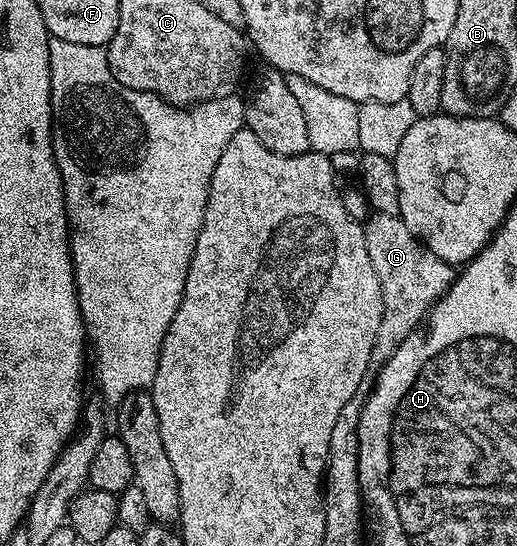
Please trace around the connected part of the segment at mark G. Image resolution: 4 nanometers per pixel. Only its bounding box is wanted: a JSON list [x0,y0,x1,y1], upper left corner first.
[363,214,457,365]

